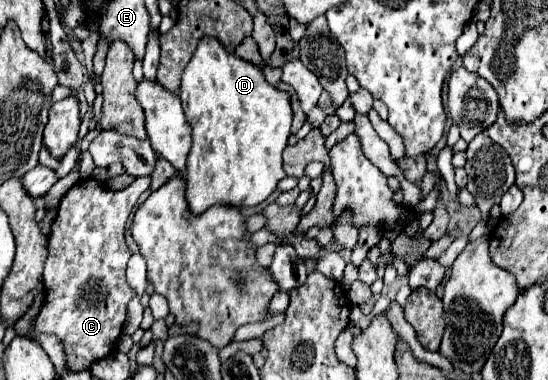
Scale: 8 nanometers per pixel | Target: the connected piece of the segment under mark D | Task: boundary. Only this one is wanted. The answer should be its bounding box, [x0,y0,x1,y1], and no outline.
[179,36,291,214]

